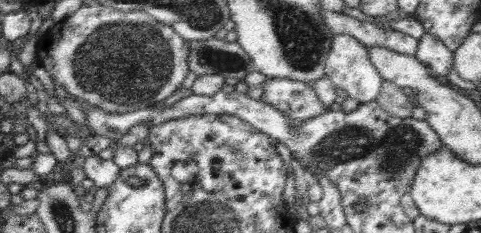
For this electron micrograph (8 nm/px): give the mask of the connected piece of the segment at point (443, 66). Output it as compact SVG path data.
M425 33L418 40L416 57L435 76L447 76L453 65L453 56L454 52L433 35Z

